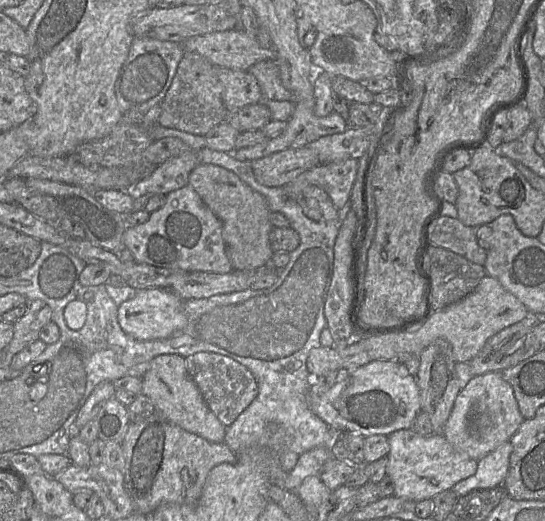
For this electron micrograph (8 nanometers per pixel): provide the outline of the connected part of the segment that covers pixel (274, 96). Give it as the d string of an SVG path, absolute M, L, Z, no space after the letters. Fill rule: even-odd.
M265 60L251 66L249 71L258 81L263 99L292 101L292 93L287 90L280 79L279 67L275 60Z

